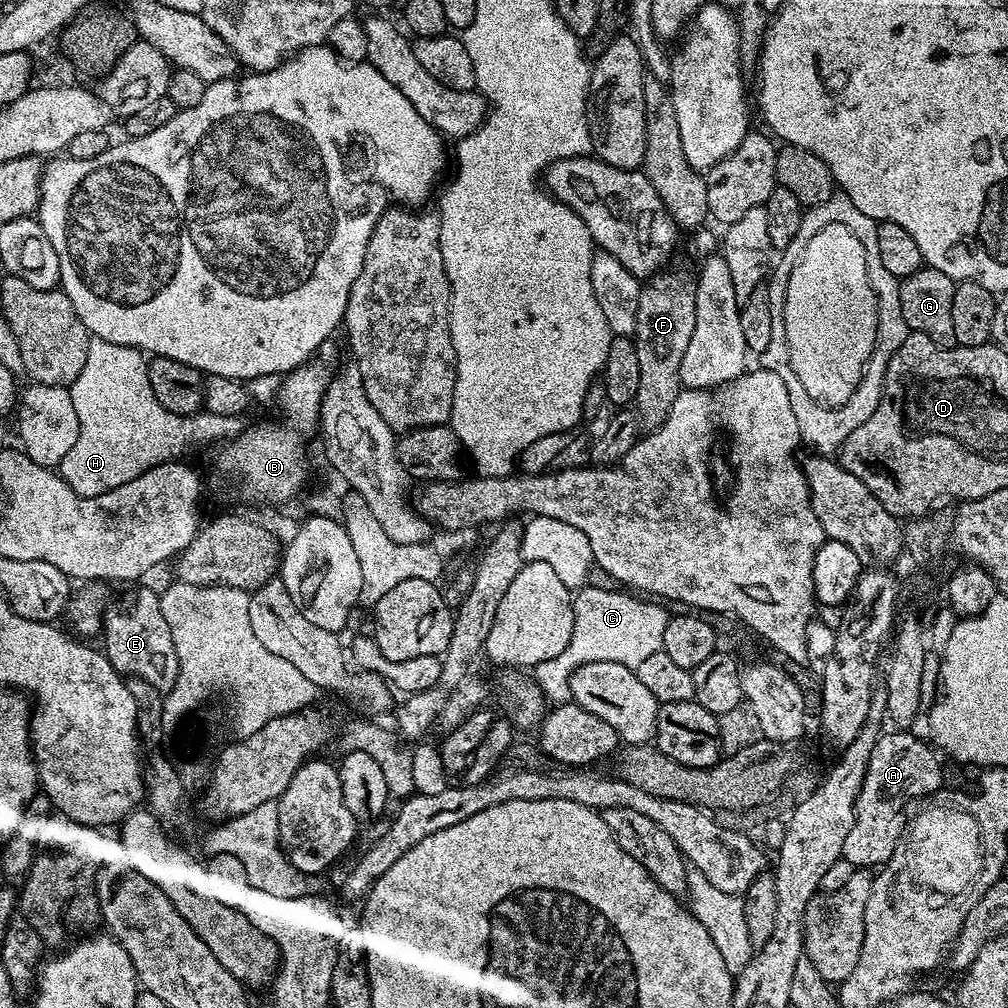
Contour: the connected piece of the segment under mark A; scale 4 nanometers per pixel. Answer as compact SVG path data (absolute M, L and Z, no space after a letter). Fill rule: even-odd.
M908 730L892 731L896 732L885 731L881 734L874 746L874 752L870 754L870 764L866 766L866 776L862 782L862 790L858 794L854 824L850 826L850 834L846 834L843 857L849 860L853 869L856 870L872 870L884 865L894 853L894 848L898 845L899 838L905 830L904 807L911 800L916 802L928 796L929 793L936 792L942 784L940 764L936 761L937 753L927 743L924 745L918 737L911 736Z

